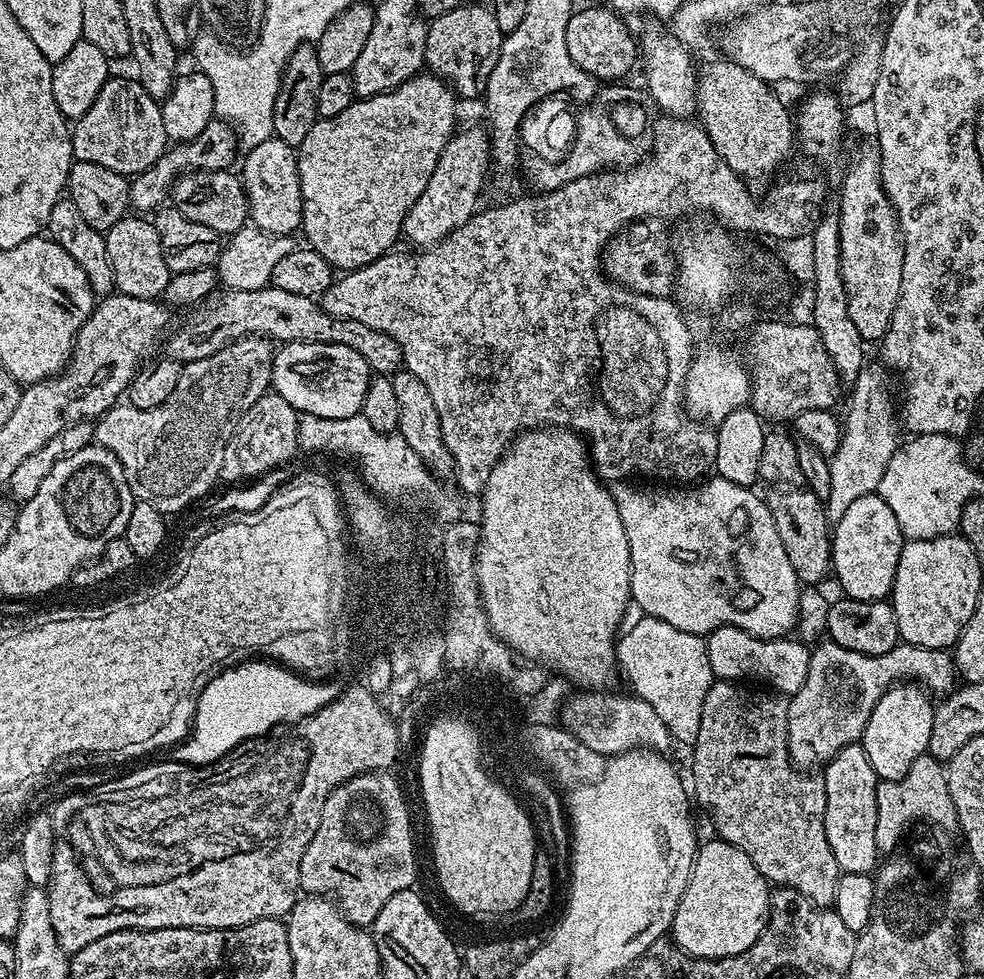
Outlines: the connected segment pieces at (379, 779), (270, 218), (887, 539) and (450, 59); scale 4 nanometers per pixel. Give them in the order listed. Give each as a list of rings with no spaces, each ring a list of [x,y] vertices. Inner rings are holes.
[[[388,770],[378,772],[364,772],[360,776],[350,778],[344,784],[339,784],[337,788],[326,798],[322,806],[322,818],[318,822],[318,830],[314,830],[314,838],[310,838],[310,846],[306,846],[306,854],[302,854],[300,863],[300,886],[305,893],[315,894],[325,898],[331,898],[336,907],[344,913],[344,917],[352,924],[361,926],[371,926],[374,918],[378,918],[382,906],[394,898],[402,890],[412,888],[416,880],[416,852],[412,849],[412,820],[408,817],[408,804],[404,801],[404,792],[400,789],[398,781],[392,777],[393,773]]]
[[[273,138],[247,149],[244,160],[244,193],[248,199],[248,214],[251,223],[266,230],[266,234],[291,236],[301,231],[302,186],[298,178],[297,149],[286,142]]]
[[[878,494],[870,496],[863,496],[857,498],[854,503],[847,508],[846,514],[842,514],[840,520],[835,521],[832,528],[832,566],[831,571],[836,572],[836,580],[840,583],[840,588],[845,597],[850,600],[888,600],[892,594],[892,587],[894,586],[894,574],[898,570],[898,558],[902,554],[902,546],[906,543],[902,530],[898,526],[898,518],[894,518],[894,510],[890,510],[890,506],[886,506],[886,502]]]
[[[462,2],[446,14],[431,17],[424,55],[427,71],[447,81],[457,97],[483,97],[490,74],[494,74],[494,66],[498,66],[498,54],[505,35],[489,5],[487,8],[484,4]]]

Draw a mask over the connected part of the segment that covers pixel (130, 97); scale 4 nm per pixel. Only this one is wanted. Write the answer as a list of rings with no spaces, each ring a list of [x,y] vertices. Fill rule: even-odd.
[[[116,75],[109,78],[102,86],[98,98],[94,98],[94,106],[86,110],[81,120],[75,121],[72,134],[72,154],[76,160],[106,166],[106,170],[114,170],[129,178],[154,166],[154,162],[158,162],[158,158],[170,144],[166,126],[162,126],[160,104],[140,85],[139,79],[131,79],[127,80],[124,76]]]

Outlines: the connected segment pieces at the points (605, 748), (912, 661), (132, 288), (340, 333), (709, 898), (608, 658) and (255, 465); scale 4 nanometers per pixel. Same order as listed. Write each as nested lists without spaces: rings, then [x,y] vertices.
[[[582,690],[579,691],[582,693],[578,696],[569,695],[563,701],[559,723],[570,734],[574,734],[574,738],[578,738],[578,742],[586,742],[586,746],[590,746],[590,750],[598,750],[598,754],[602,754],[606,758],[619,755],[621,752],[633,752],[636,748],[650,748],[667,753],[668,747],[673,747],[674,741],[672,735],[666,730],[666,722],[662,722],[662,718],[658,718],[658,714],[654,714],[654,706],[650,706],[650,702],[641,700],[635,694],[615,696],[614,693],[608,691],[612,690]]]
[[[831,642],[817,643],[812,648],[810,674],[806,674],[802,690],[791,693],[788,701],[788,753],[792,763],[801,770],[812,770],[815,764],[823,766],[833,760],[838,750],[857,743],[874,706],[878,706],[878,698],[894,682],[919,682],[933,693],[947,694],[958,684],[953,653],[901,642],[886,654],[867,656]]]
[[[140,214],[123,216],[104,233],[104,241],[116,292],[147,300],[163,297],[168,281],[174,273],[166,266],[166,258],[162,254],[162,238],[158,238],[158,230],[151,219]]]
[[[271,286],[237,292],[224,290],[215,298],[209,299],[200,310],[193,320],[186,321],[176,333],[173,331],[167,337],[167,355],[171,359],[184,364],[198,362],[202,358],[210,358],[210,354],[244,336],[258,335],[278,342],[319,342],[329,346],[350,346],[350,350],[358,350],[358,354],[366,358],[376,374],[395,374],[401,371],[404,362],[398,342],[394,342],[390,334],[374,330],[362,322],[354,322],[354,318],[331,316],[311,296],[290,294]]]
[[[719,838],[699,845],[690,882],[672,919],[671,939],[677,948],[698,958],[737,956],[762,934],[772,911],[772,892],[764,876],[741,848]]]
[[[541,426],[521,431],[512,441],[499,464],[490,470],[480,504],[478,527],[481,541],[479,546],[483,552],[476,552],[476,581],[480,584],[480,603],[484,605],[484,613],[492,632],[498,639],[505,640],[513,652],[521,652],[524,656],[547,666],[553,673],[567,678],[578,686],[608,686],[618,676],[616,663],[616,645],[620,631],[620,619],[629,601],[632,600],[630,586],[630,546],[626,542],[626,530],[622,526],[622,518],[618,514],[618,506],[614,502],[611,491],[605,481],[596,475],[590,459],[590,448],[577,433],[570,428]]]
[[[265,394],[262,398],[258,398],[258,402],[254,402],[254,406],[250,406],[250,410],[246,410],[241,416],[236,424],[236,431],[228,439],[228,445],[222,454],[224,470],[220,476],[221,479],[226,482],[248,482],[273,468],[287,465],[290,461],[288,459],[298,452],[297,432],[299,426],[298,413],[295,408],[290,406],[290,402],[286,402],[286,398],[275,394]]]

